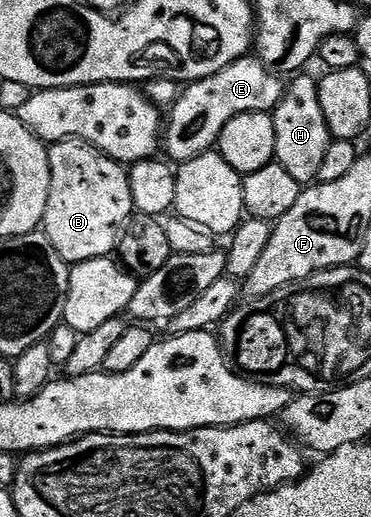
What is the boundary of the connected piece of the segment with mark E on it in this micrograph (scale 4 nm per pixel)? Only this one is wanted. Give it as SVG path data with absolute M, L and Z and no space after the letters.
M255 56L233 60L233 64L221 68L221 72L217 72L208 78L203 78L200 82L190 83L180 93L179 99L170 107L169 113L171 115L168 118L166 115L165 118L165 133L162 135L161 142L165 147L165 154L167 150L168 156L166 155L166 157L172 163L182 164L208 153L218 143L225 124L229 124L229 120L233 120L233 116L241 116L245 112L261 112L265 114L274 111L275 105L283 99L284 89L284 79L276 74L274 70L265 68L265 64L261 64L258 57Z

